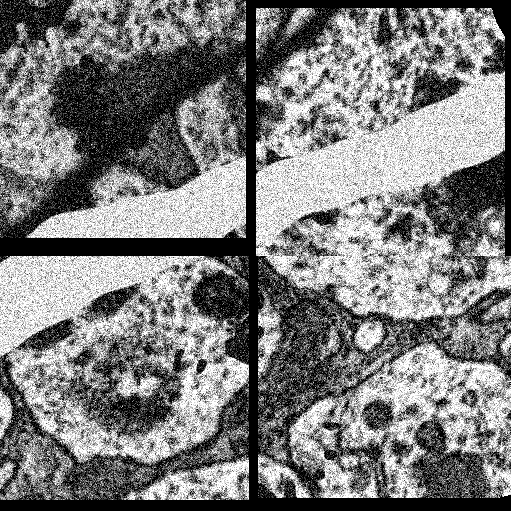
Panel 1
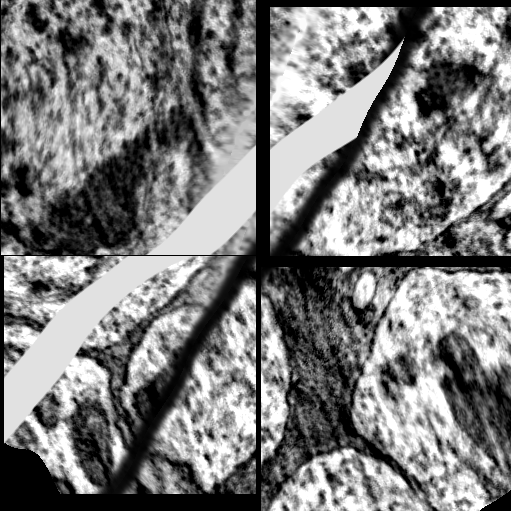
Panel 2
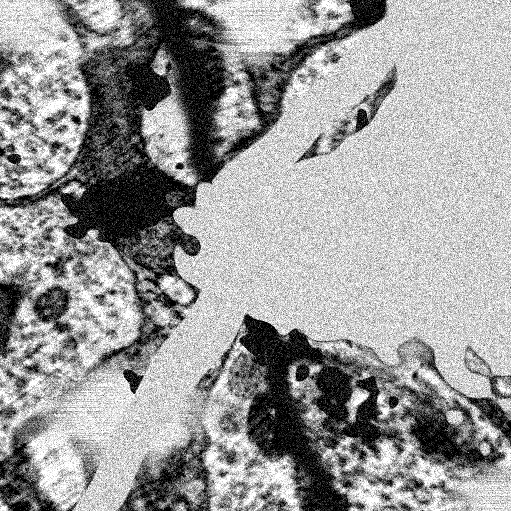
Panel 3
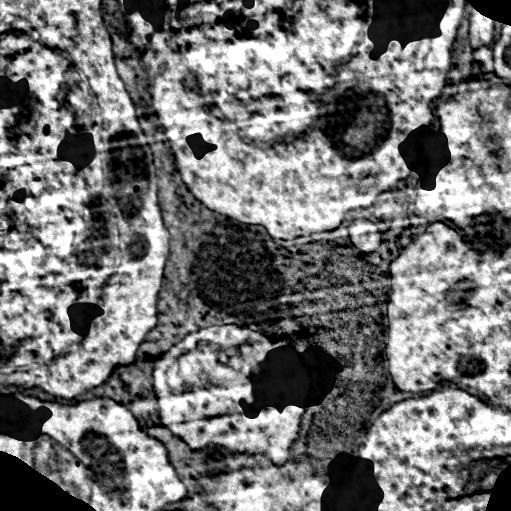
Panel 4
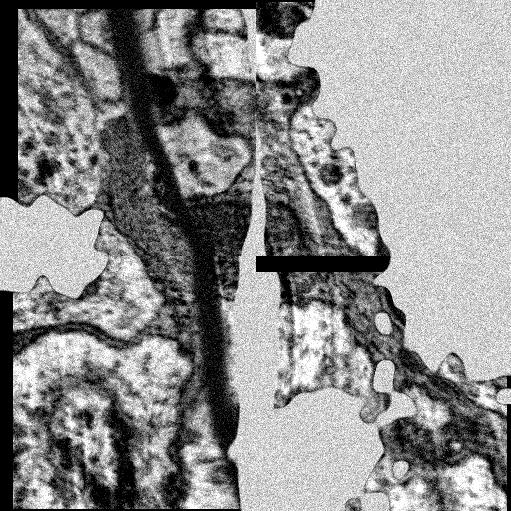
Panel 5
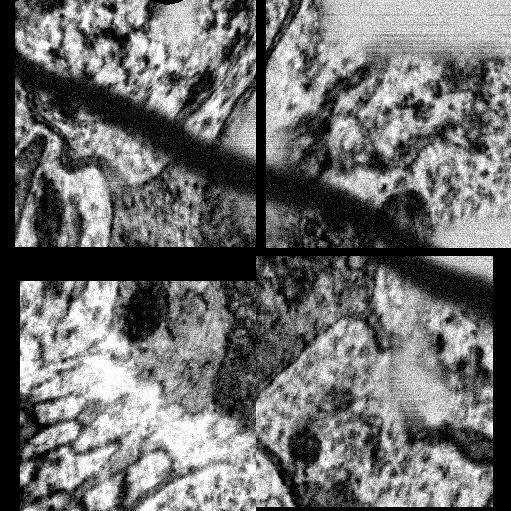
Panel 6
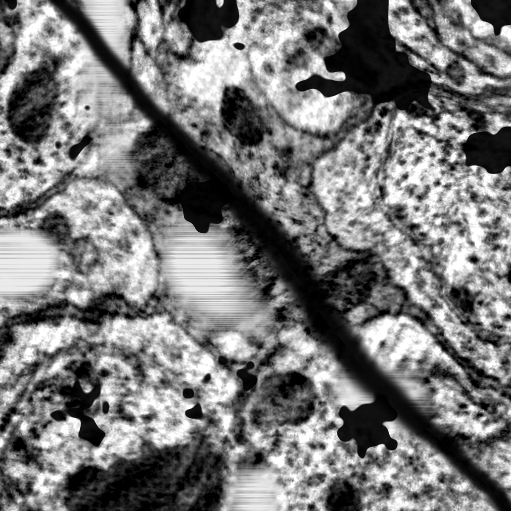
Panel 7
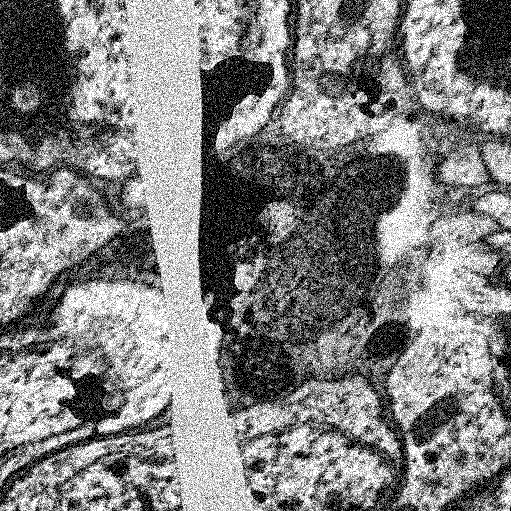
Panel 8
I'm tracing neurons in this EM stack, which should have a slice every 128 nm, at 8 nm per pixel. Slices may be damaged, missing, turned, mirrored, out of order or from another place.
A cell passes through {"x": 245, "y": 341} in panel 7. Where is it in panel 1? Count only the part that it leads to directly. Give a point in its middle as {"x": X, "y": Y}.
{"x": 369, "y": 333}

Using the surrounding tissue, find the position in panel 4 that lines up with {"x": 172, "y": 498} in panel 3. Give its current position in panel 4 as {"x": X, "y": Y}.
{"x": 477, "y": 107}

